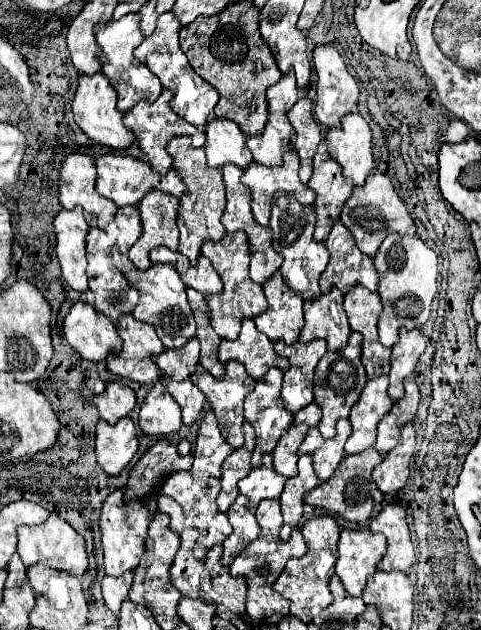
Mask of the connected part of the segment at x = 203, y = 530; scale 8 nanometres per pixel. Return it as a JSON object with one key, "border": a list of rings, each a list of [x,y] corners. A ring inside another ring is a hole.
{"border":[[[189,470],[173,472],[173,474],[169,474],[169,476],[163,480],[163,484],[161,484],[161,492],[167,494],[167,496],[171,496],[171,498],[181,506],[185,518],[191,520],[193,528],[199,530],[199,540],[197,540],[197,544],[195,544],[195,556],[197,556],[197,558],[205,556],[209,548],[213,548],[215,544],[221,544],[221,542],[233,532],[227,514],[225,514],[225,512],[219,512],[219,508],[217,508],[217,504],[215,504],[215,498],[217,498],[217,494],[219,494],[219,488],[221,488],[221,484],[219,484],[217,478],[211,478],[207,484],[201,484],[201,482],[197,482],[197,480],[191,476]]]}

